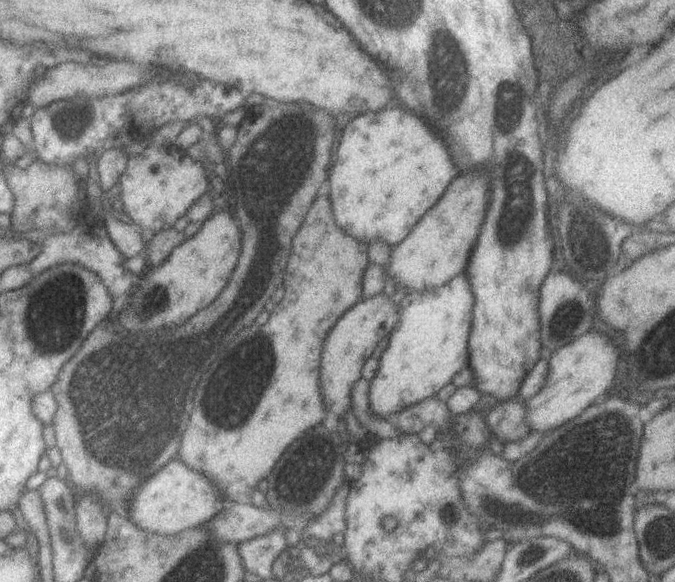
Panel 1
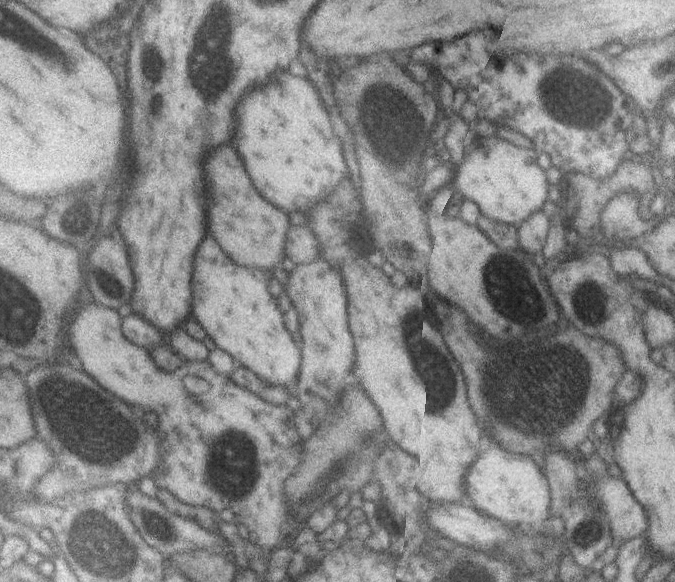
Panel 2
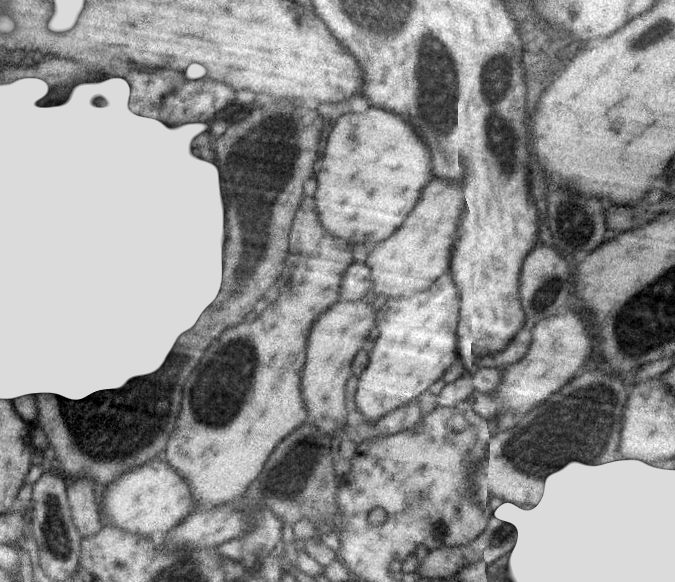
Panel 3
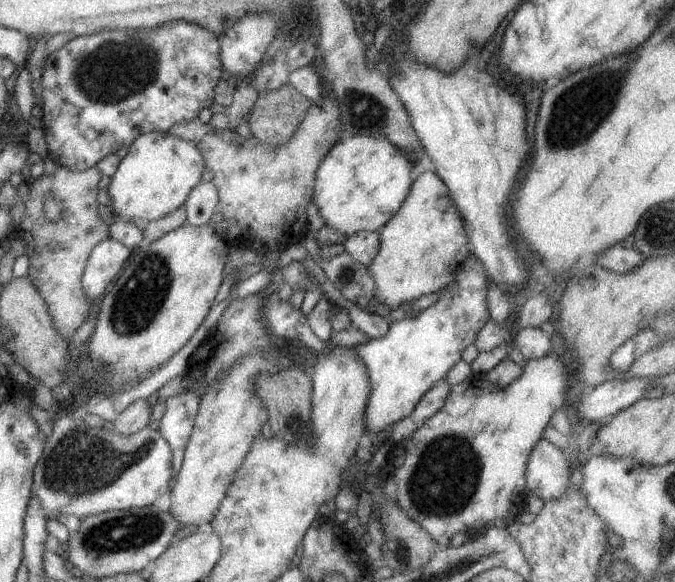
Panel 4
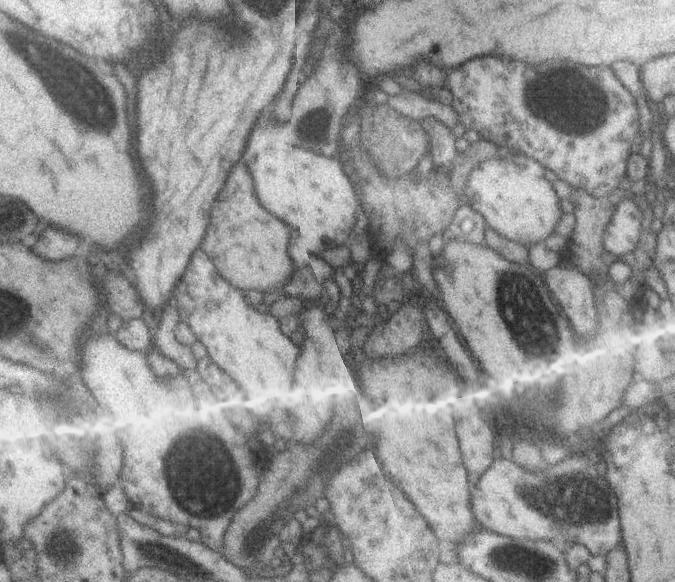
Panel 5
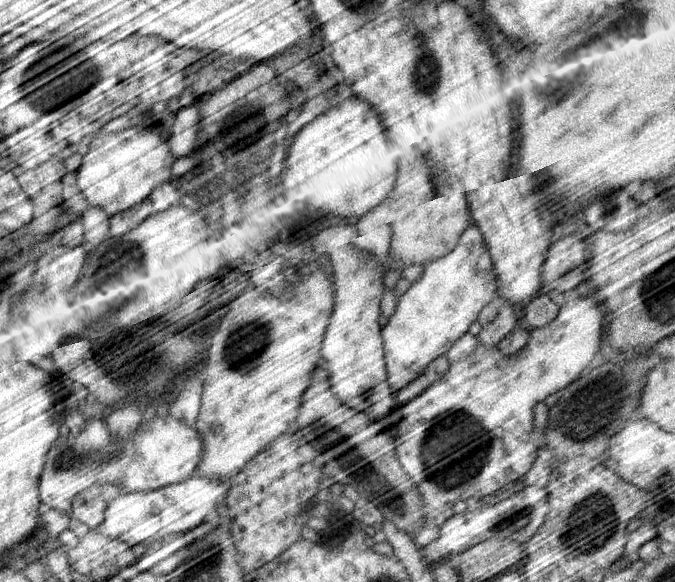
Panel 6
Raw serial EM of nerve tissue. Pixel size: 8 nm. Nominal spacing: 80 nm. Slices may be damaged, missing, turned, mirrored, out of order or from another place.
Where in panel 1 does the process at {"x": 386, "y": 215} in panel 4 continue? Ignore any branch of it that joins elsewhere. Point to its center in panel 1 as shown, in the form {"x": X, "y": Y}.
{"x": 390, "y": 170}

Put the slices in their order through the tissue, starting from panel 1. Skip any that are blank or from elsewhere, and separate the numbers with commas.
1, 3, 2, 6, 5, 4

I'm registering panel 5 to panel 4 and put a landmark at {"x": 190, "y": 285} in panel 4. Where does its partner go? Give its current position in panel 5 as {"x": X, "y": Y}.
{"x": 483, "y": 309}

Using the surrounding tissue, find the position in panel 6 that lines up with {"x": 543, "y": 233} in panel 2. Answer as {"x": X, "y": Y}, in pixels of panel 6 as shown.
{"x": 87, "y": 219}

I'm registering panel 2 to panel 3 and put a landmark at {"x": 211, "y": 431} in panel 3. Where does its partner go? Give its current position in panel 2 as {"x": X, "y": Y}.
{"x": 432, "y": 419}

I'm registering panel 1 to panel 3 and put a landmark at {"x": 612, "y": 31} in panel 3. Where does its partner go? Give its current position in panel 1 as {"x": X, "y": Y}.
{"x": 627, "y": 62}

